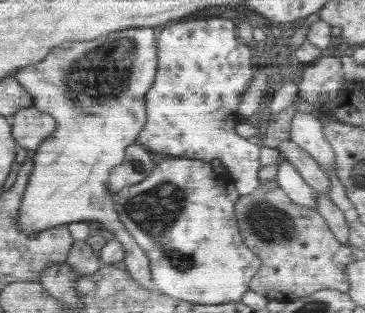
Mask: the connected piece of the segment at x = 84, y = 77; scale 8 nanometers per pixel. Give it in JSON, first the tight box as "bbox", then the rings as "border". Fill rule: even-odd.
{"bbox":[16,29,160,293],"border":[[[159,29],[118,30],[100,36],[92,41],[64,44],[51,51],[42,62],[18,70],[16,80],[31,93],[34,107],[40,112],[55,117],[56,129],[51,137],[35,150],[33,173],[27,190],[24,191],[23,202],[20,203],[19,228],[28,235],[51,227],[64,226],[76,221],[98,223],[101,229],[114,234],[114,239],[125,249],[124,259],[120,266],[134,278],[143,288],[160,293],[154,288],[148,256],[142,251],[136,240],[128,233],[119,215],[112,207],[112,195],[108,191],[108,175],[125,161],[127,147],[138,141],[139,134],[147,124],[146,101],[144,93],[151,89],[158,71],[158,53],[156,53],[156,31]]]}

